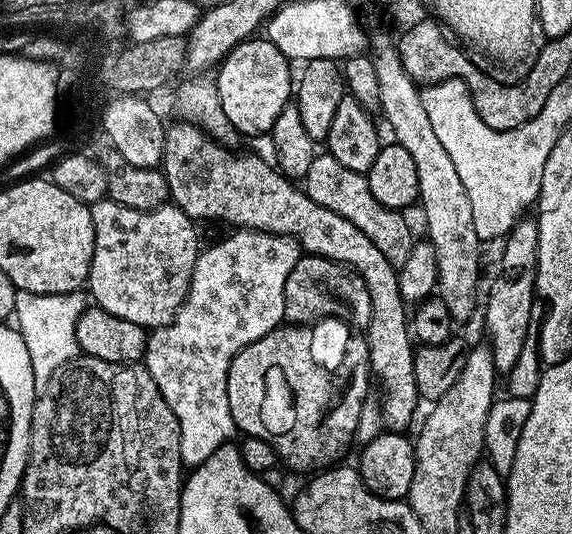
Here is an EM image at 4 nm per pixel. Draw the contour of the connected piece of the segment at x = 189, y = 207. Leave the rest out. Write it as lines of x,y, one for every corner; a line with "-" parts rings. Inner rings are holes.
176,122
165,129
165,149
160,162
160,169
165,173
169,198
183,214
187,214
194,222
200,220
222,220
225,224
233,224
234,229
250,228
256,232
270,232
280,236
289,236
301,246
302,253
310,256
326,256
336,260
346,268
358,272
369,291
371,298
371,318
363,332
365,349
369,352
367,361
372,379
381,383
379,407
381,423
390,432
405,432
417,412
419,397
417,394
417,375
415,374
415,341
411,335
411,316
407,311
407,302
401,297
399,286
399,269
375,247
375,242
359,230
359,226
347,222
335,210
327,210
327,206
319,206
305,192
304,187
298,186
289,177
284,176
272,163
269,164
261,156
252,156
249,152
234,150
226,147
220,141
206,135
204,129
195,124

